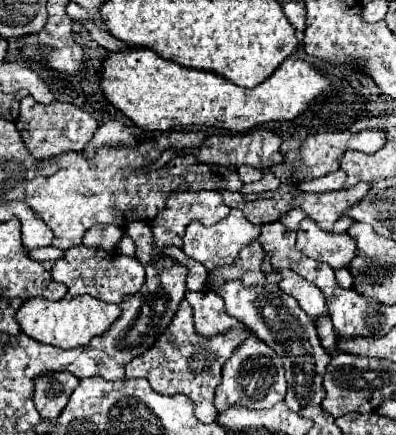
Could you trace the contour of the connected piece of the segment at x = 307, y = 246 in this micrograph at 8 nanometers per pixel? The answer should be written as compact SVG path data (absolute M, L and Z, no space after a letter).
M305 217L297 229L297 249L333 269L347 267L355 257L355 241L347 233L323 231L311 217Z

